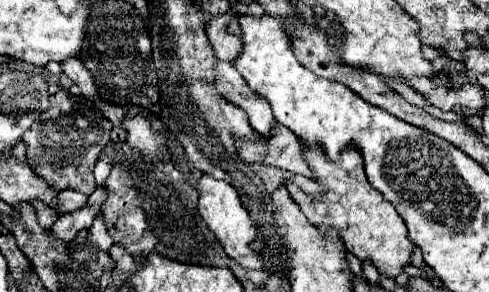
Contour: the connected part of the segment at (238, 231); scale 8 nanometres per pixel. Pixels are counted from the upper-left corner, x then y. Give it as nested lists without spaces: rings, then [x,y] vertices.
[[[203,173],[203,177],[197,183],[197,191],[199,191],[197,209],[199,209],[201,217],[205,219],[205,223],[209,225],[209,229],[219,239],[219,243],[223,245],[227,257],[235,259],[245,269],[259,269],[259,271],[263,271],[265,267],[263,267],[261,259],[253,253],[253,249],[249,249],[249,243],[255,237],[255,225],[249,219],[249,213],[245,211],[245,207],[241,205],[241,199],[239,199],[237,191],[227,181],[217,181],[209,173]]]

